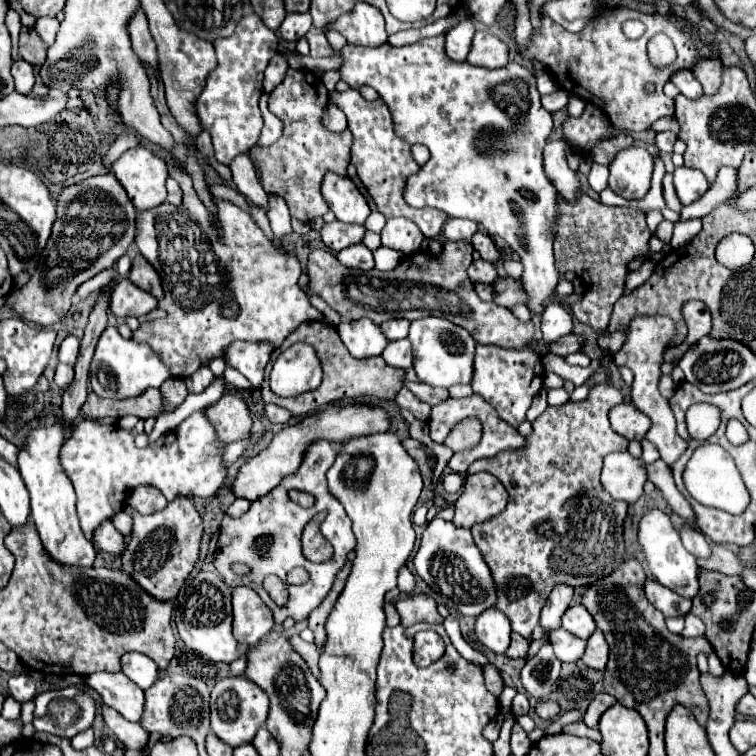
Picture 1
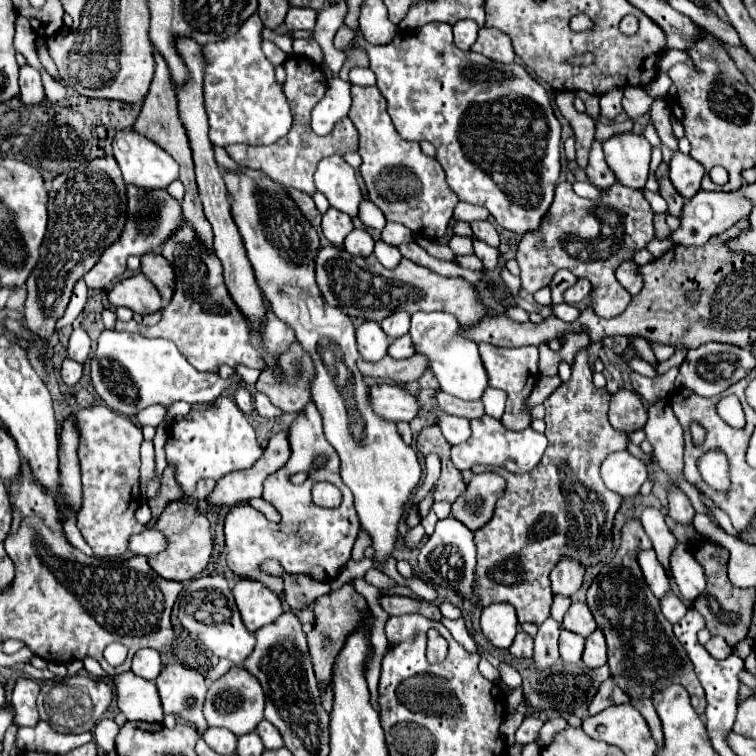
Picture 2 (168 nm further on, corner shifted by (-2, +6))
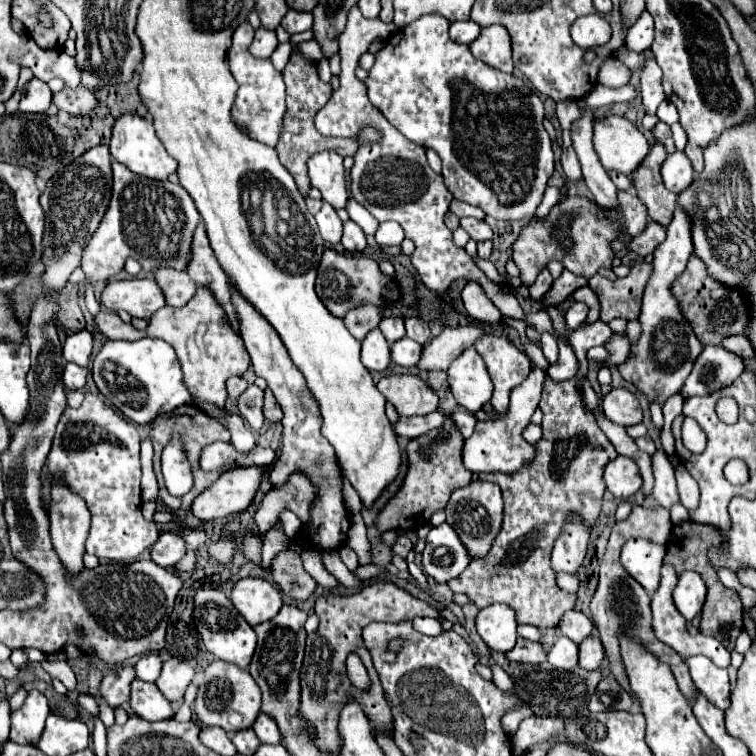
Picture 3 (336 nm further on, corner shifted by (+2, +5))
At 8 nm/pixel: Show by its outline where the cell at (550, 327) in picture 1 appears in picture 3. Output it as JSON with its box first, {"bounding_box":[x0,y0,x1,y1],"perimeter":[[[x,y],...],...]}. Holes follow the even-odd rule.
{"bounding_box":[566,303,588,329],"perimeter":[[[572,303],[570,309],[566,311],[566,327],[568,329],[576,329],[580,327],[588,317],[588,305],[586,303]]]}

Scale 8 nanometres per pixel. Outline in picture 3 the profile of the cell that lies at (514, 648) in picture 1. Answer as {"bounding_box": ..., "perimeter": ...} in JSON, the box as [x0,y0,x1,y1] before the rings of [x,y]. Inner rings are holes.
{"bounding_box":[506,637,546,663],"perimeter":[[[518,637],[516,647],[506,653],[506,659],[516,661],[516,663],[544,663],[546,661],[546,651],[542,649],[540,643],[526,641],[526,639]]]}

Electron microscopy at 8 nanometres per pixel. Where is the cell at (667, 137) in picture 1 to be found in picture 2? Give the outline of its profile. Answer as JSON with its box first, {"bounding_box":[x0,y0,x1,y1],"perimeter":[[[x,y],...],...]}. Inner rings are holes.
{"bounding_box":[650,100,678,152],"perimeter":[[[654,100],[652,108],[650,108],[650,116],[652,116],[654,128],[656,128],[656,132],[658,132],[660,140],[662,140],[662,144],[676,152],[678,138],[676,138],[674,132],[672,132],[672,122],[670,122],[670,108],[668,108],[668,104]]]}

